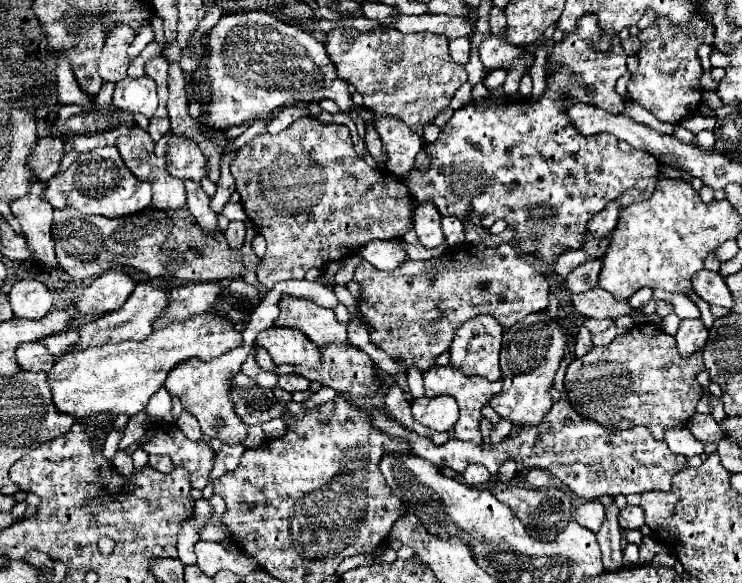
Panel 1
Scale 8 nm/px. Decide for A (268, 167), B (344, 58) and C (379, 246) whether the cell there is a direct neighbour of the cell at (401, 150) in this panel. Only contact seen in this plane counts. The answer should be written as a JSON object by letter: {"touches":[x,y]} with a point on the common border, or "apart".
{"A":{"touches":[393,173]},"B":{"touches":[399,119]},"C":"apart"}

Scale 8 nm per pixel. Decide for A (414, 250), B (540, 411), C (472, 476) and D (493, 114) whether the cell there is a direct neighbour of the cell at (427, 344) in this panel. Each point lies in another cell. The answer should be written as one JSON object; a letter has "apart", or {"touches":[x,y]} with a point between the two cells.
{"A":{"touches":[429,259]},"B":{"touches":[524,317]},"C":"apart","D":{"touches":[518,249]}}

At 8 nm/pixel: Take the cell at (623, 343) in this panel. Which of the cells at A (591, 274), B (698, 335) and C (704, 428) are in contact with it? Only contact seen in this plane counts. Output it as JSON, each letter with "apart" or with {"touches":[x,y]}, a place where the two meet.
{"A":"apart","B":{"touches":[679,352]},"C":{"touches":[689,419]}}

